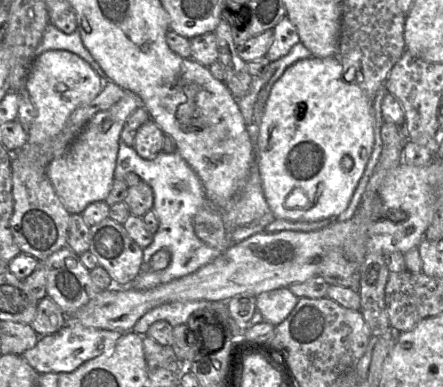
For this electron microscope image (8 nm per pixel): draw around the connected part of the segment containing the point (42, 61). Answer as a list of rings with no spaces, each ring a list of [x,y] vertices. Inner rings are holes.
[[[48,50],[36,56],[25,80],[25,93],[36,108],[36,117],[28,129],[31,144],[43,143],[57,135],[71,113],[89,103],[103,89],[106,82],[88,62],[65,50]]]

